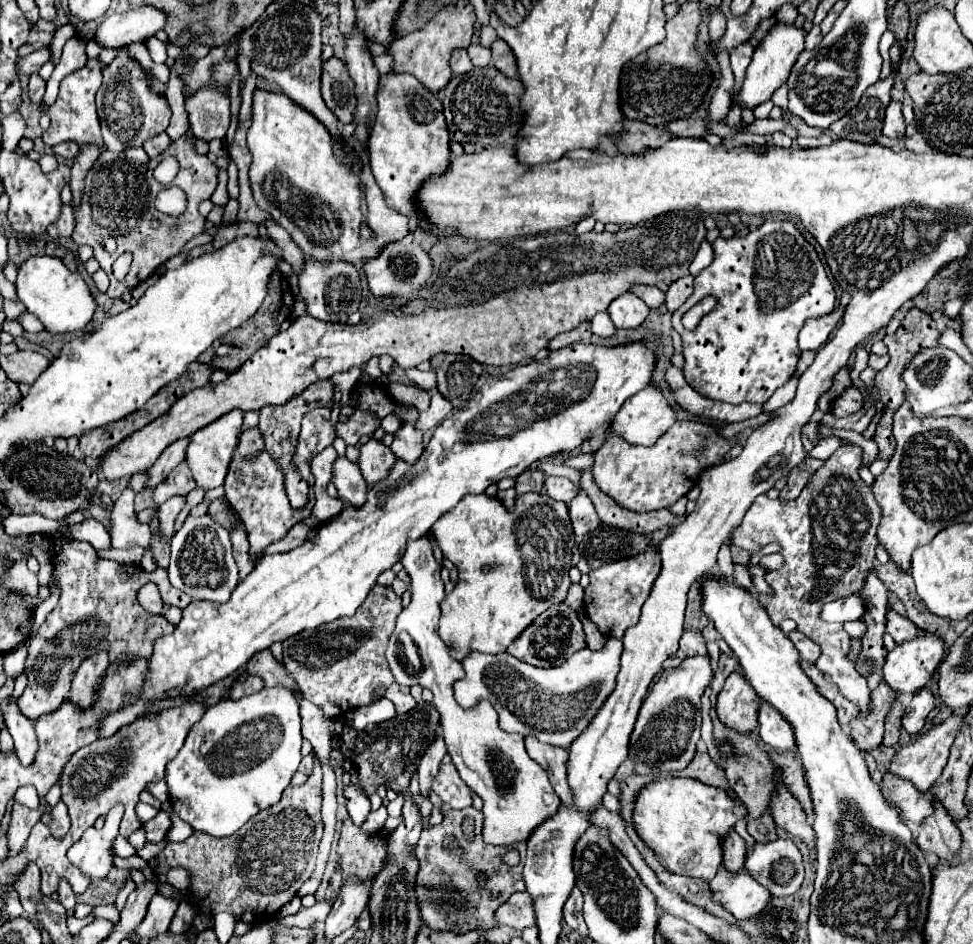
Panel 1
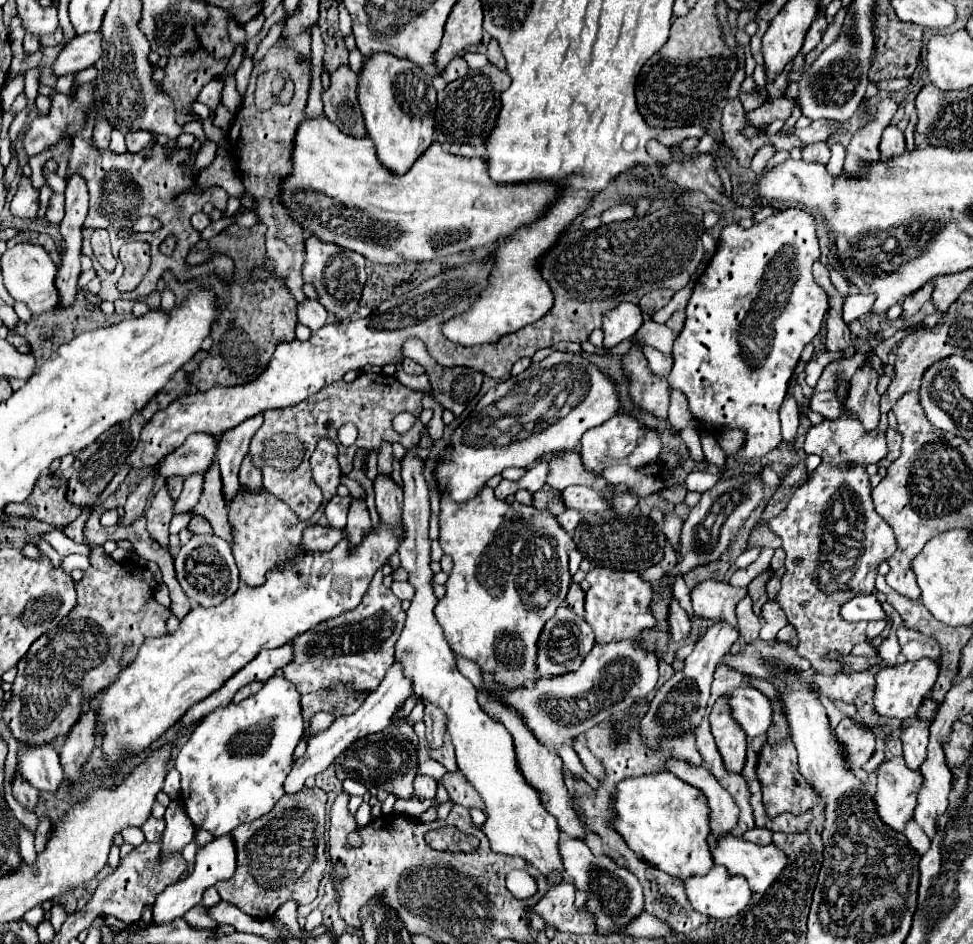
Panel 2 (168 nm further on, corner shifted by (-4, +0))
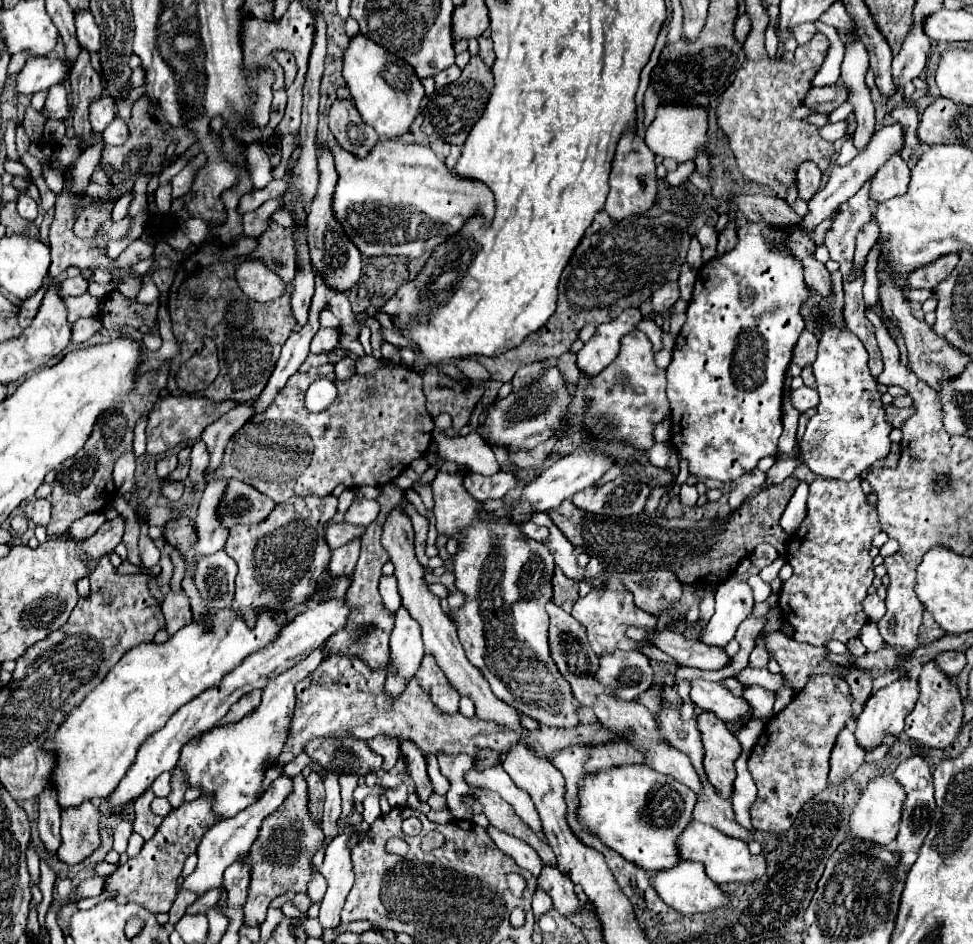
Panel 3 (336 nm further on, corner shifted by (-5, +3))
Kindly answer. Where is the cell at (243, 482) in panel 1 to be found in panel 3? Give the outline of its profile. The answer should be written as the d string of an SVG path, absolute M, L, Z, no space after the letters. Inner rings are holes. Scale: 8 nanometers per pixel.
M332 494L324 498L290 498L276 504L270 512L270 518L250 526L234 526L230 530L224 550L238 564L236 596L232 608L244 616L248 626L254 626L260 608L286 610L310 598L330 562L324 526L332 520L336 508L338 498Z

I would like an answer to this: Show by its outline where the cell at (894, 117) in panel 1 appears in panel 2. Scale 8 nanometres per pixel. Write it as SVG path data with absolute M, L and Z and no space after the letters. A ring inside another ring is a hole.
M889 125L881 137L881 161L887 161L887 159L893 159L897 155L903 155L905 153L905 137L903 133L895 127L895 125Z

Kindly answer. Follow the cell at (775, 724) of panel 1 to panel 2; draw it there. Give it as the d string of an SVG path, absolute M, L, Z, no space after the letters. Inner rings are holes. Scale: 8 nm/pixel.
M737 687L731 693L727 693L727 697L733 721L745 731L749 739L767 733L767 729L771 727L773 709L765 695L761 695L753 687Z

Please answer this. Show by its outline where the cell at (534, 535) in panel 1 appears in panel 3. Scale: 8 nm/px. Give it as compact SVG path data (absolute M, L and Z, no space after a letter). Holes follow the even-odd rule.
M438 472L438 476L434 478L432 482L432 490L434 490L434 518L436 518L436 528L438 528L438 534L446 534L448 538L456 538L458 540L458 552L454 556L454 574L456 574L456 588L464 594L464 604L458 608L458 610L452 610L450 612L450 620L454 622L454 626L458 628L458 638L460 638L460 644L468 656L468 660L478 666L482 670L482 674L486 676L486 680L490 682L494 694L498 698L502 698L506 704L514 706L520 714L526 714L526 716L532 716L536 718L540 724L544 726L550 726L550 728L574 728L578 726L578 700L574 698L572 690L570 690L570 684L562 678L562 674L558 672L556 664L552 662L550 658L550 650L548 650L548 638L546 638L546 632L548 632L548 624L550 624L550 618L546 616L546 604L552 600L552 576L554 576L554 554L550 550L550 546L546 542L538 542L534 538L526 538L522 534L522 524L516 524L516 522L510 522L508 516L496 516L494 512L488 512L484 508L484 502L476 500L466 488L464 488L464 476L462 474L450 474L450 472Z

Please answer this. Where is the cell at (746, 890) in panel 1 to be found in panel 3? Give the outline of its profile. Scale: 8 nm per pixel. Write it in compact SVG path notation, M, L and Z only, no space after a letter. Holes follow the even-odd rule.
M682 862L670 870L664 872L656 872L652 878L652 884L658 892L658 896L672 908L676 908L678 912L692 916L696 912L714 912L720 910L722 906L728 906L732 902L732 894L724 892L716 882L710 882L710 878L706 878L706 870L698 864L698 862Z

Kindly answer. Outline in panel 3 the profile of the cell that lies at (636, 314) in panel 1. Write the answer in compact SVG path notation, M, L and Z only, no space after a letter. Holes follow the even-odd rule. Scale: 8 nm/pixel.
M628 308L612 322L598 326L592 340L586 342L584 348L578 352L578 368L588 376L600 374L616 358L622 336L632 332L640 320L640 310Z

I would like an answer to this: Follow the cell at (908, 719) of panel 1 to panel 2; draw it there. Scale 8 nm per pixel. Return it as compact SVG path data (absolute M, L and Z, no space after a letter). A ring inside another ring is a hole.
M917 717L913 719L913 725L901 731L901 743L903 743L903 757L905 765L911 771L919 771L921 763L927 757L927 739L929 739L929 725L921 725Z

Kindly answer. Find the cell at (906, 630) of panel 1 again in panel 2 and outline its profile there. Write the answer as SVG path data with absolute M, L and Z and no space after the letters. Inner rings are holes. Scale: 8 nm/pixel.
M909 627L897 629L897 637L899 637L901 653L907 661L919 661L923 657L933 661L941 659L941 645L933 637L927 637Z

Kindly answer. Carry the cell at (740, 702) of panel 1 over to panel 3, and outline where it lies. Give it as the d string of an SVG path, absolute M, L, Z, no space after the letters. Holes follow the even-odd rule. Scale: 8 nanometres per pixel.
M702 712L698 716L698 728L702 732L702 742L706 750L704 768L708 780L720 790L724 798L728 798L732 796L732 784L736 778L734 762L742 752L740 742L736 734L730 732L720 718L716 718L714 712Z

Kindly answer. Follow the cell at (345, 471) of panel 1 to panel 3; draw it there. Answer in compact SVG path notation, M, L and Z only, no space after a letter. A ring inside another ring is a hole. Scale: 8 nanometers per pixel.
M354 538L354 542L348 542L346 546L334 550L330 566L328 566L330 574L332 576L350 576L356 566L358 552L360 552L360 538Z

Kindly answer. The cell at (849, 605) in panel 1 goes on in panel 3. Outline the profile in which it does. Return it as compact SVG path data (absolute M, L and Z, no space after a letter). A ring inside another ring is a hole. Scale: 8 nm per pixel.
M876 594L874 596L868 596L862 600L862 610L868 614L868 618L872 622L878 622L884 614L886 614L886 604L884 600L880 600Z

